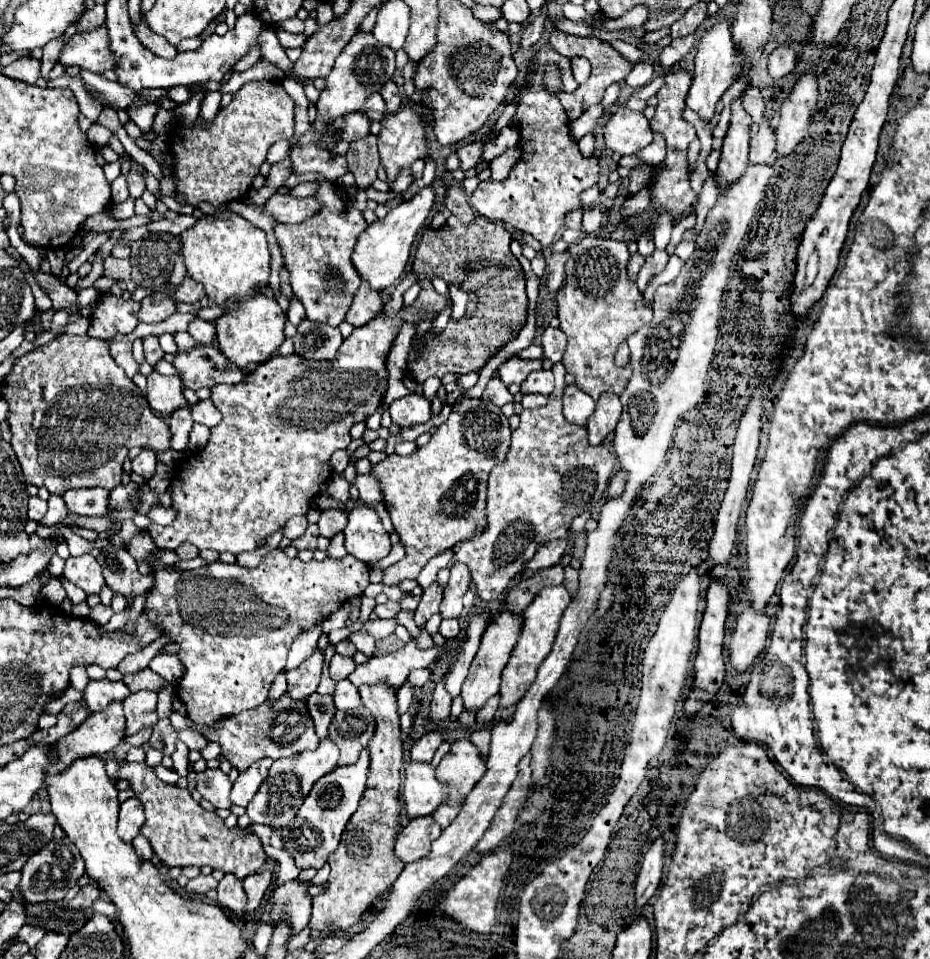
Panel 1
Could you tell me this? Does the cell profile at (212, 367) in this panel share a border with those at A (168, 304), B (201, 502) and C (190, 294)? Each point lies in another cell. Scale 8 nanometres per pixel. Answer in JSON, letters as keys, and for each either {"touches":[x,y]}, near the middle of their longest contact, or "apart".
{"A":"apart","B":{"touches":[230,383]},"C":"apart"}

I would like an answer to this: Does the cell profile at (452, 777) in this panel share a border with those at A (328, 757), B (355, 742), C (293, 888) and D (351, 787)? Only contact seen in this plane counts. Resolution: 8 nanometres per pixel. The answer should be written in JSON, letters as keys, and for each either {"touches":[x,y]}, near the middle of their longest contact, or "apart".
{"A":"apart","B":"apart","C":"apart","D":"apart"}

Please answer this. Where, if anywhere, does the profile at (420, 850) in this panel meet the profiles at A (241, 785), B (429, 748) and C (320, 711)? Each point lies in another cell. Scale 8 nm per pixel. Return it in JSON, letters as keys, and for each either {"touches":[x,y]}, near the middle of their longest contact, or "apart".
{"A":"apart","B":"apart","C":"apart"}

